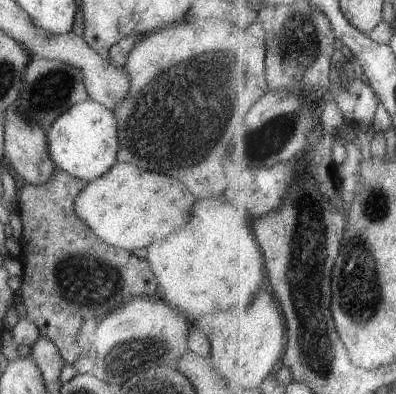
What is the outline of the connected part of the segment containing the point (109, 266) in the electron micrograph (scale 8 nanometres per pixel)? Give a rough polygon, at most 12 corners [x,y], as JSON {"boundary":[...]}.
{"boundary":[[55,169],[18,195],[27,319],[65,364],[91,318],[158,295],[76,215]]}

